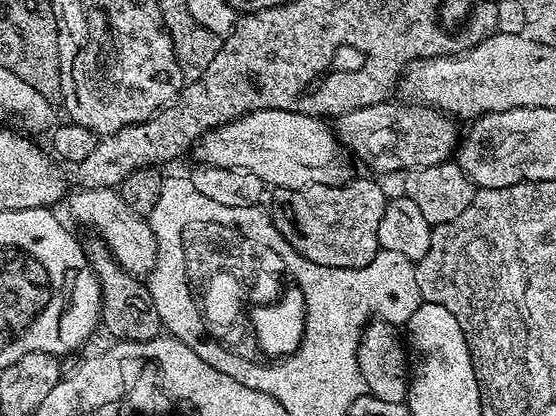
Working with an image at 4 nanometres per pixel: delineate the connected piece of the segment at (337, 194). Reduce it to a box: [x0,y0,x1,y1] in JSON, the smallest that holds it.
[270,178,389,268]

